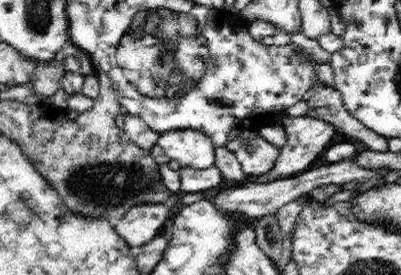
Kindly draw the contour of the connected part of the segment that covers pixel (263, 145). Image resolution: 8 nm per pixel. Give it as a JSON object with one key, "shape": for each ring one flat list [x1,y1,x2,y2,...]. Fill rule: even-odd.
{"shape":[[255,131,245,136,243,145,235,152,244,173,257,176,269,172,278,161,280,146,274,146]]}

